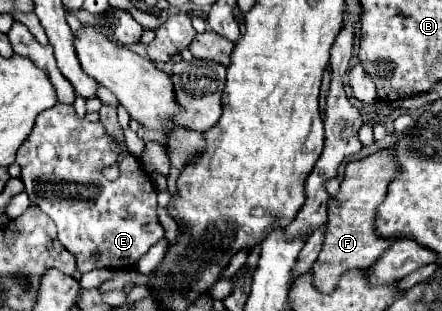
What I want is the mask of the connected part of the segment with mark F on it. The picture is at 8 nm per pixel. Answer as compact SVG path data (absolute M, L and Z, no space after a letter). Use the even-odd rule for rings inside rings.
M384 148L368 158L348 162L340 192L328 204L328 232L324 238L322 252L314 262L314 282L316 282L314 286L320 292L330 294L338 286L342 274L356 268L370 268L394 244L396 238L376 236L378 232L374 224L376 224L378 206L386 198L390 180L398 174L400 174L400 166L390 148Z

